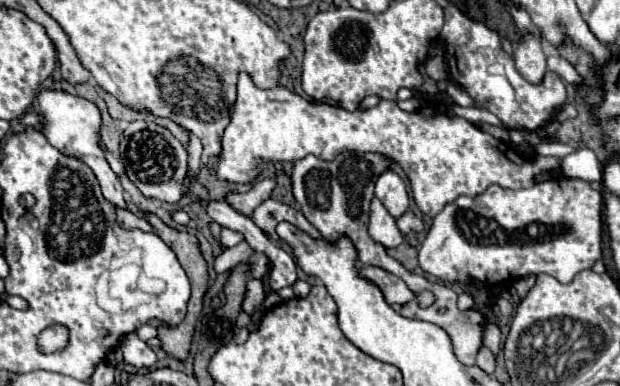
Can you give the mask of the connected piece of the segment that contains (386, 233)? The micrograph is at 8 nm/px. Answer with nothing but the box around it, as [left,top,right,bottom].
[369,198,403,248]

